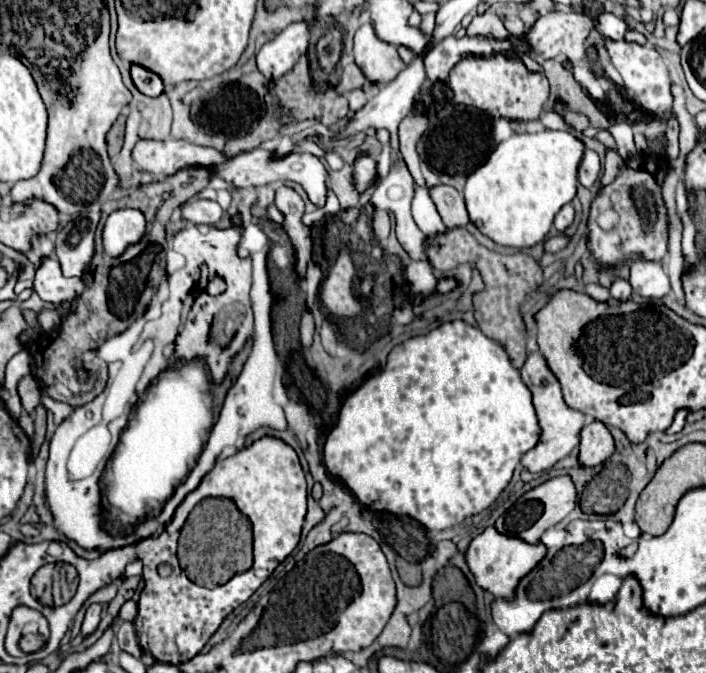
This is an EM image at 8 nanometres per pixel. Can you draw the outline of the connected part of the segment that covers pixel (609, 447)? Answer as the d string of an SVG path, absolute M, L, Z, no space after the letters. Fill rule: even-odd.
M590 422L580 432L580 446L578 446L578 462L584 468L598 466L606 462L614 452L614 440L608 428L602 422Z

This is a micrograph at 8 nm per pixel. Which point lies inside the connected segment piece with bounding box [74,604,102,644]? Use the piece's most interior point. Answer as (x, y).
(92, 619)

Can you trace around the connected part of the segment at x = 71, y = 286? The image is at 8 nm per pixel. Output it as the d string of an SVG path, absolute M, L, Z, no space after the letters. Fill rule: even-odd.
M56 258L44 260L44 264L36 270L34 278L34 292L54 306L60 306L62 302L72 302L78 298L84 290L84 284L80 278L66 278L60 270L60 264Z

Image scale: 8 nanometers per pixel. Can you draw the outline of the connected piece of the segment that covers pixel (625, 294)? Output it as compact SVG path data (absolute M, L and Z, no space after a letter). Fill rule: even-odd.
M616 280L616 282L612 284L612 288L610 288L610 294L612 294L614 300L626 302L626 300L630 300L630 296L632 296L632 288L630 288L630 284L628 284L626 280Z

